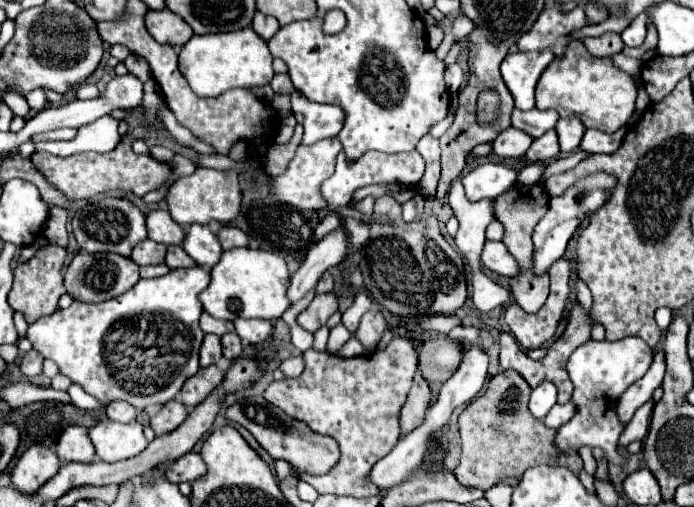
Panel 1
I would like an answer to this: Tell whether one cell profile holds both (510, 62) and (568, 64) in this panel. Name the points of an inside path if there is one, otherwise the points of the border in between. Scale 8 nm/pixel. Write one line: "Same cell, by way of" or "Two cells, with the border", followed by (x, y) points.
Two cells, with the border (535, 108), (536, 85), (541, 73), (553, 61), (554, 56)

